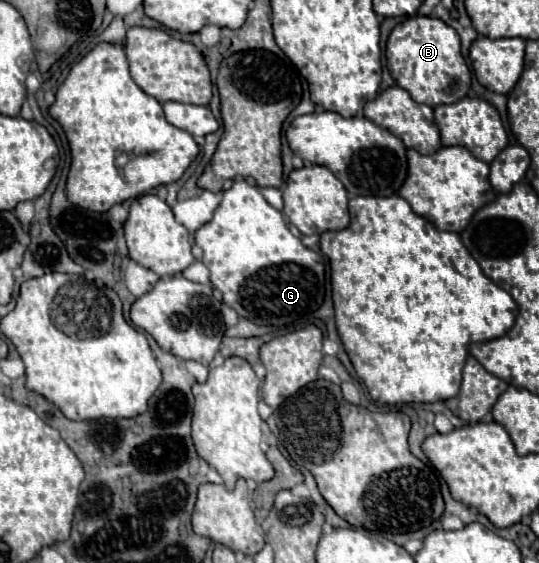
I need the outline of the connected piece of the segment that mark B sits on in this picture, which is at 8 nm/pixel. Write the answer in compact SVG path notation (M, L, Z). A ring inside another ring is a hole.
M411 16L399 22L387 40L387 68L393 80L405 88L411 98L419 104L431 108L439 104L451 104L463 98L471 86L471 72L461 56L459 34L439 18L429 16ZM453 84L453 92L449 92Z

